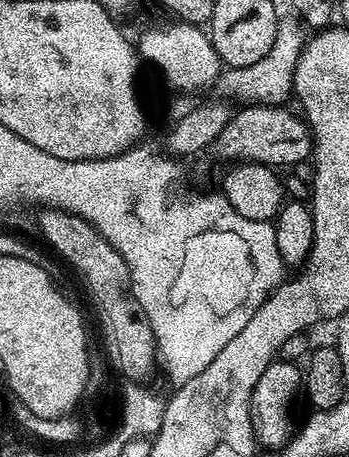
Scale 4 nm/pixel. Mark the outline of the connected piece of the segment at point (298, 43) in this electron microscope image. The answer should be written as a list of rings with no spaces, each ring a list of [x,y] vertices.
[[[295,16],[282,17],[277,24],[275,42],[271,50],[252,66],[230,68],[221,71],[213,85],[213,92],[218,99],[239,100],[241,104],[276,104],[286,103],[292,97],[293,78],[298,56],[305,47],[307,30],[304,23]]]

